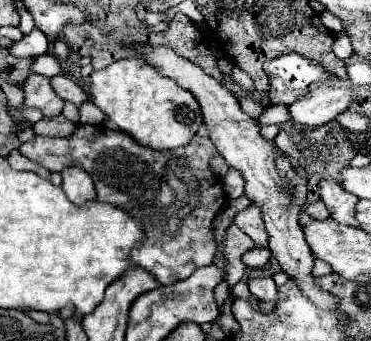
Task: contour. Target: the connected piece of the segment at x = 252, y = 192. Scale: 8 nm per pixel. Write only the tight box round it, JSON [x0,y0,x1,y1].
[134,45,340,313]

